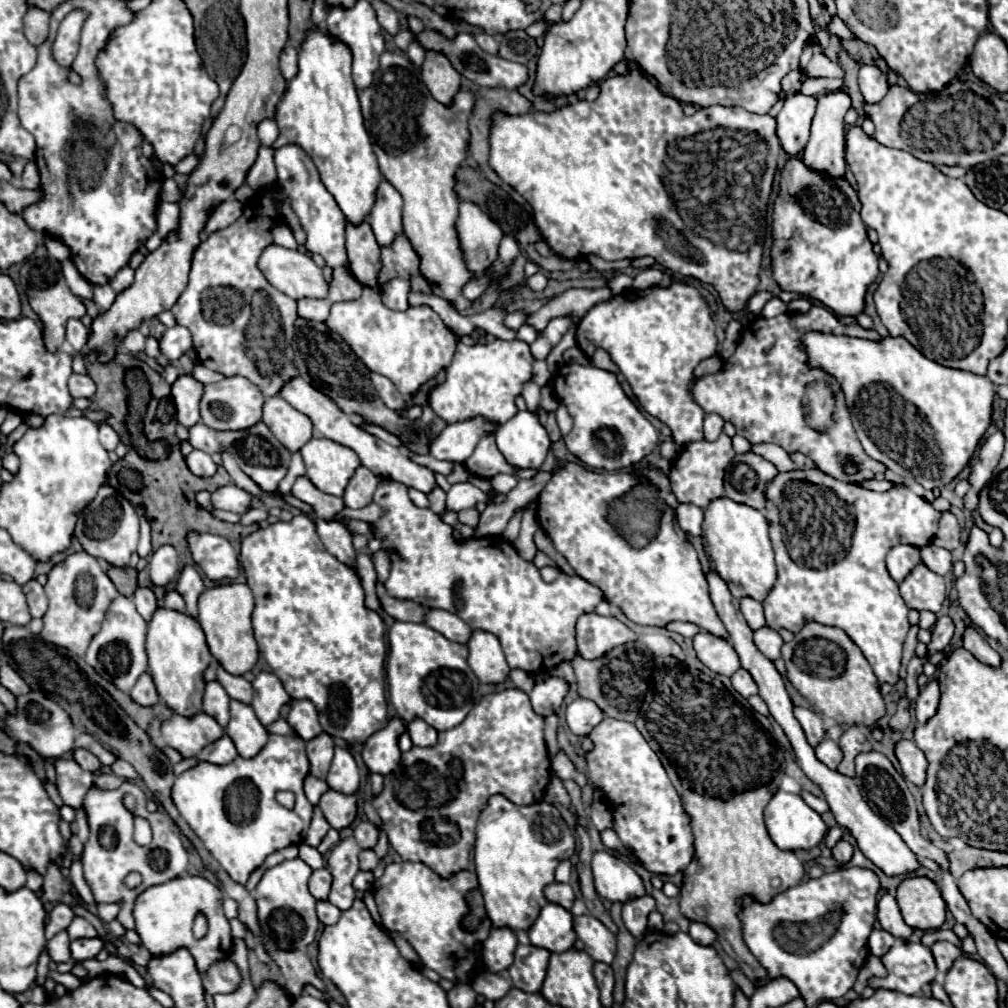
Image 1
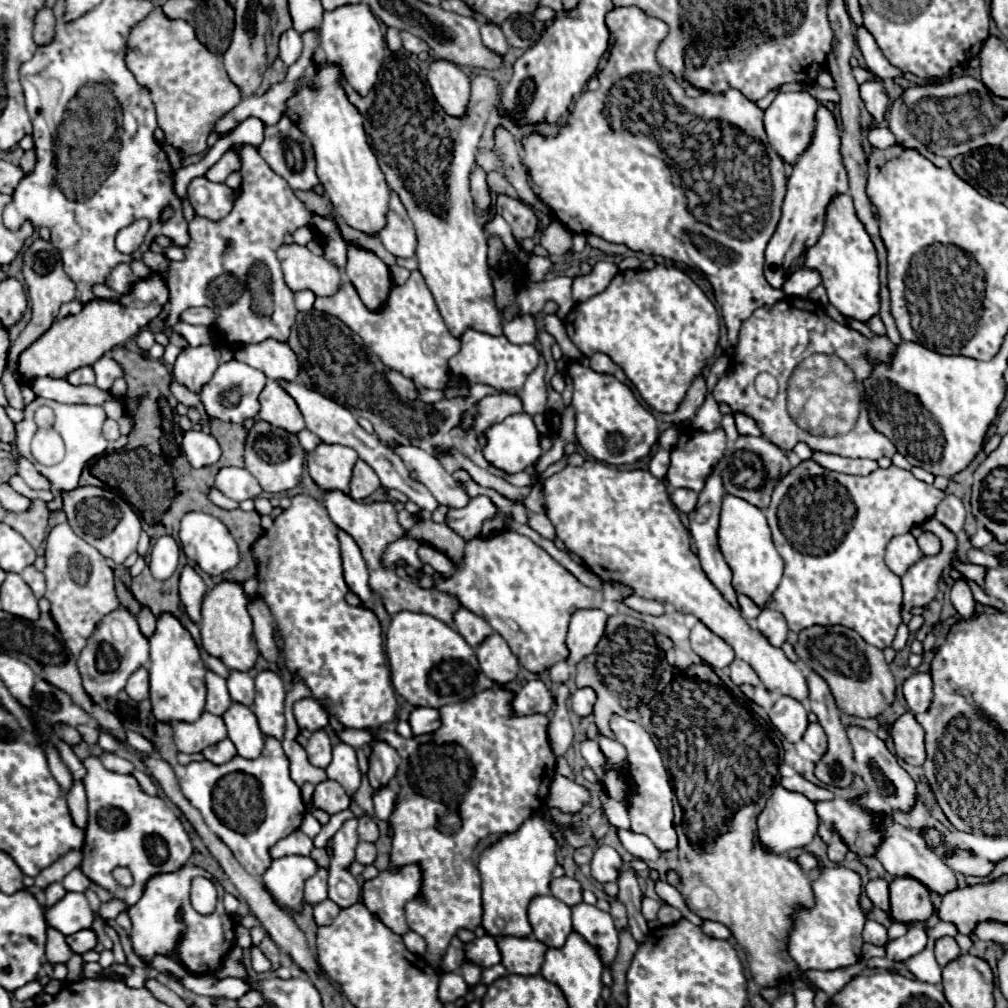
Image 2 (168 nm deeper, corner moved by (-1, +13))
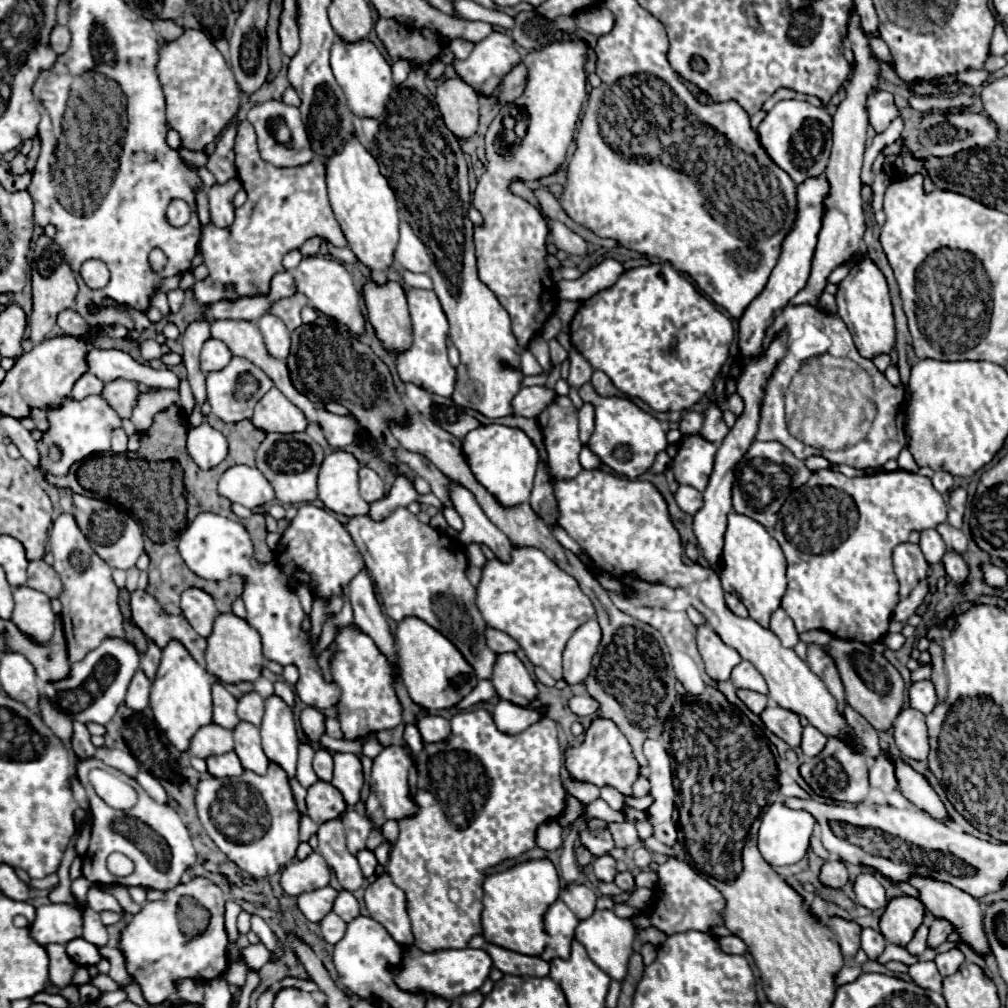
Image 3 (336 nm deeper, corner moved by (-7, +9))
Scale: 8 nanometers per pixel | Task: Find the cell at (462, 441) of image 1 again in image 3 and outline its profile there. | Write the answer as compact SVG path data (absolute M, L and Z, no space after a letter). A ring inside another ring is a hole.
M528 386L522 388L512 400L514 416L538 418L552 402L556 400L556 392L548 386Z

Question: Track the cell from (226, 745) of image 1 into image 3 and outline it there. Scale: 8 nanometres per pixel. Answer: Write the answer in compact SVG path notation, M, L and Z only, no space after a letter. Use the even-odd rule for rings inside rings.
M228 752L222 756L210 756L210 758L206 758L206 764L208 764L208 772L218 778L240 776L244 772L244 768L234 752Z

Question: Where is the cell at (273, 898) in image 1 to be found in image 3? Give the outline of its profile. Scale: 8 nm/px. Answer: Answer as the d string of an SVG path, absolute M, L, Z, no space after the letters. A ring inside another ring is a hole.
M312 852L304 860L294 860L282 870L282 888L290 896L298 896L322 886L328 886L330 882L330 866L328 862L318 854Z

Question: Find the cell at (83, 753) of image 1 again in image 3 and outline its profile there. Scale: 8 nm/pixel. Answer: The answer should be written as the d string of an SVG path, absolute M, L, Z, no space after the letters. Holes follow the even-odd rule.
M40 696L40 716L44 720L44 724L60 738L60 740L70 740L72 738L72 722L64 712L58 712L58 708L54 708L54 704L50 704L50 700L46 700L46 696Z

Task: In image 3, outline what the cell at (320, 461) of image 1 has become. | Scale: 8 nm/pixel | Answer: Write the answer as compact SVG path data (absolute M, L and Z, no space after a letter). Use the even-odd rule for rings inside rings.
M344 450L328 454L318 474L318 498L324 506L342 516L360 516L368 512L368 502L358 490L358 460Z

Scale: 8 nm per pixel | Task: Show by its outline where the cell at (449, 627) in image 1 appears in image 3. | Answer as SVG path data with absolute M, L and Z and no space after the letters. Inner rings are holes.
M488 628L486 630L486 642L490 646L490 650L494 650L496 654L504 654L504 652L518 652L520 644L508 636L506 632L500 632L500 630L494 630L494 628Z

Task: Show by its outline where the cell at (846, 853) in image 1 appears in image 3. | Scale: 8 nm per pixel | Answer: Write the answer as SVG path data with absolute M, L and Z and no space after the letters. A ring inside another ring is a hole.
M830 858L828 862L824 862L824 866L820 868L820 882L834 890L840 890L842 886L846 886L848 872L846 872L844 862L840 862L838 858Z

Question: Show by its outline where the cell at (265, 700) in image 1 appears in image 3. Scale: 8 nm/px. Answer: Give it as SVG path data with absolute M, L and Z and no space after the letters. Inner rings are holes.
M278 696L266 700L266 712L260 726L262 748L270 762L284 768L288 778L296 776L298 760L298 734L290 706Z

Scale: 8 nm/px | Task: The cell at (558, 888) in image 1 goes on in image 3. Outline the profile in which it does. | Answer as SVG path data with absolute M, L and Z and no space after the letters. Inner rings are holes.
M568 884L568 888L560 892L560 900L578 916L578 920L590 918L596 906L596 894L582 884Z

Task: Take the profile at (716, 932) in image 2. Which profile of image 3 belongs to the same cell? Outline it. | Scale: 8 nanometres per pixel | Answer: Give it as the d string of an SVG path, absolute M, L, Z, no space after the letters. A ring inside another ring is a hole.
M726 936L726 938L720 938L718 940L720 948L726 952L726 954L746 954L746 944L738 938L738 936Z

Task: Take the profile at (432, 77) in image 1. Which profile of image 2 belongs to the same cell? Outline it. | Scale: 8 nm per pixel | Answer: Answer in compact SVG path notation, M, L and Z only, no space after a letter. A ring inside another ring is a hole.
M434 60L428 68L428 84L436 102L450 116L464 116L470 96L470 78L456 64Z

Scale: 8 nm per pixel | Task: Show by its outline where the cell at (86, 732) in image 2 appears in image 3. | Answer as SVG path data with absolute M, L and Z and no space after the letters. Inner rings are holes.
M74 722L74 736L72 736L70 744L72 744L74 754L76 754L80 760L94 756L94 750L96 750L96 748L92 746L92 742L90 742L90 732L86 730L86 726L84 726L82 722Z

